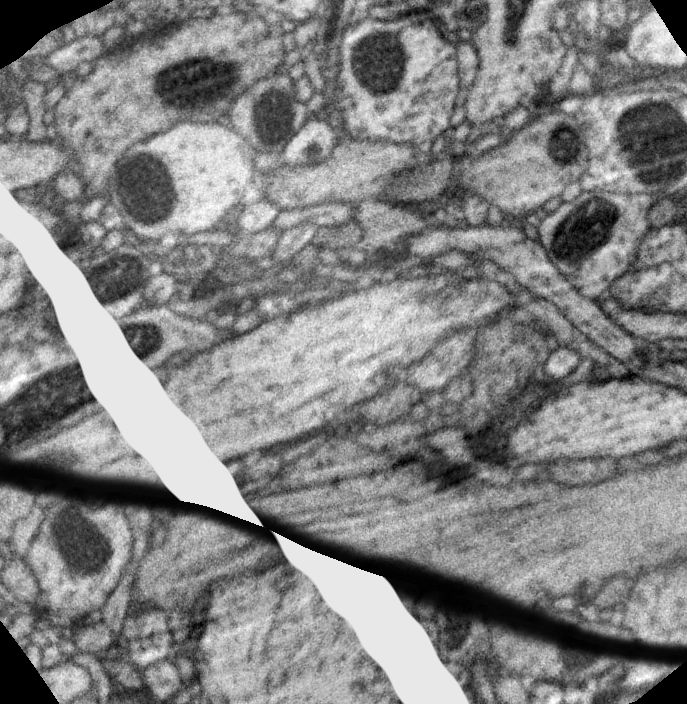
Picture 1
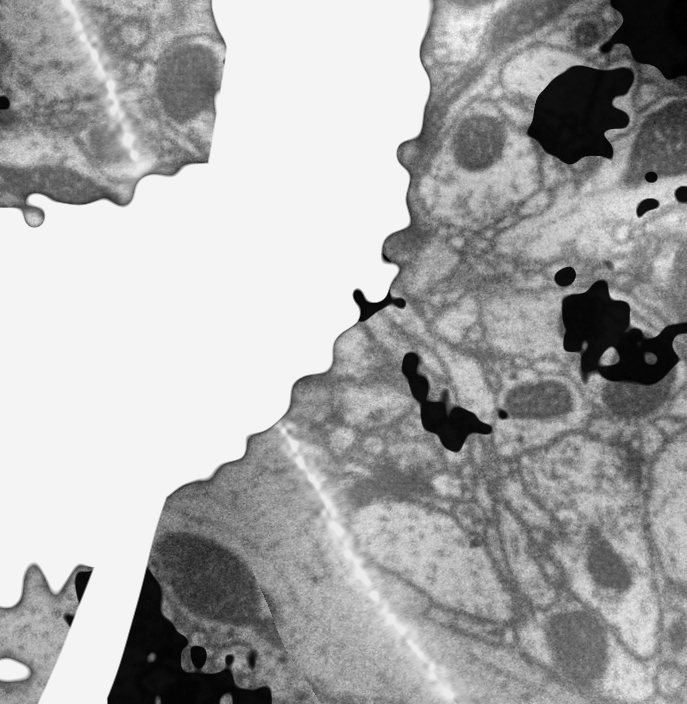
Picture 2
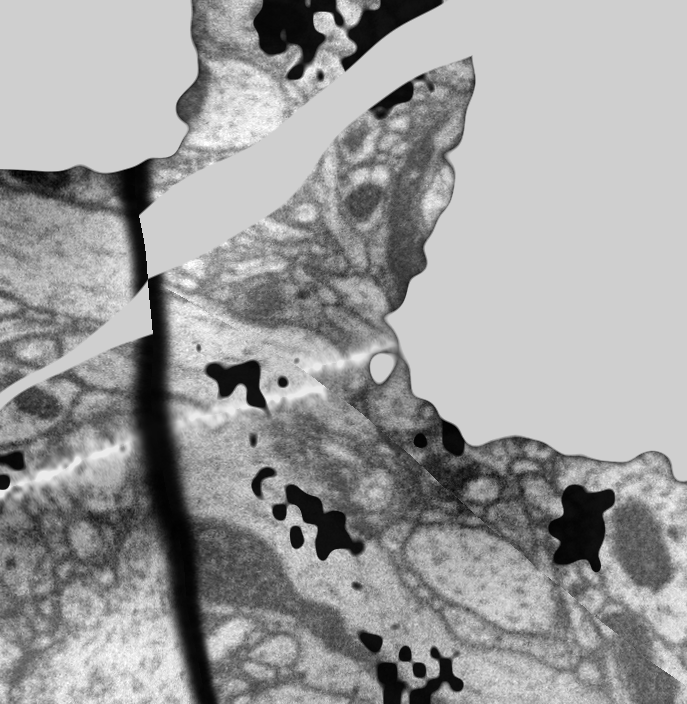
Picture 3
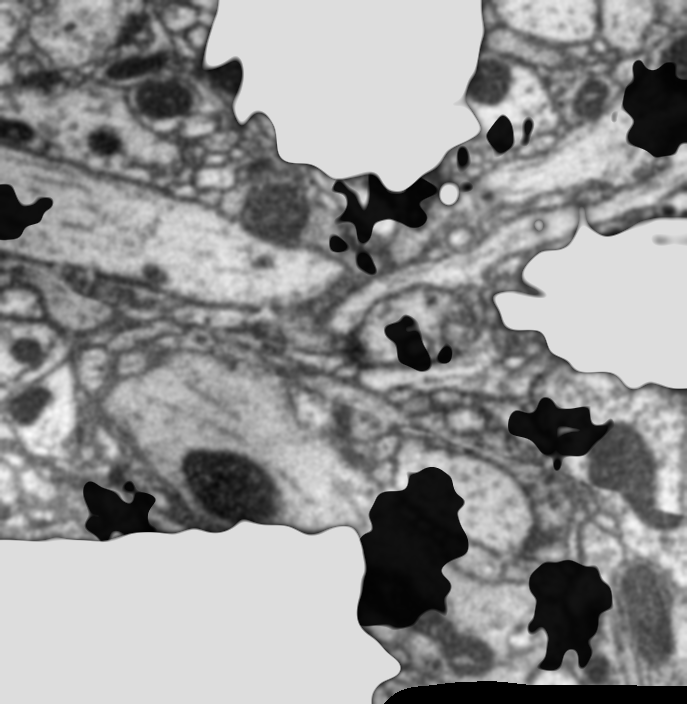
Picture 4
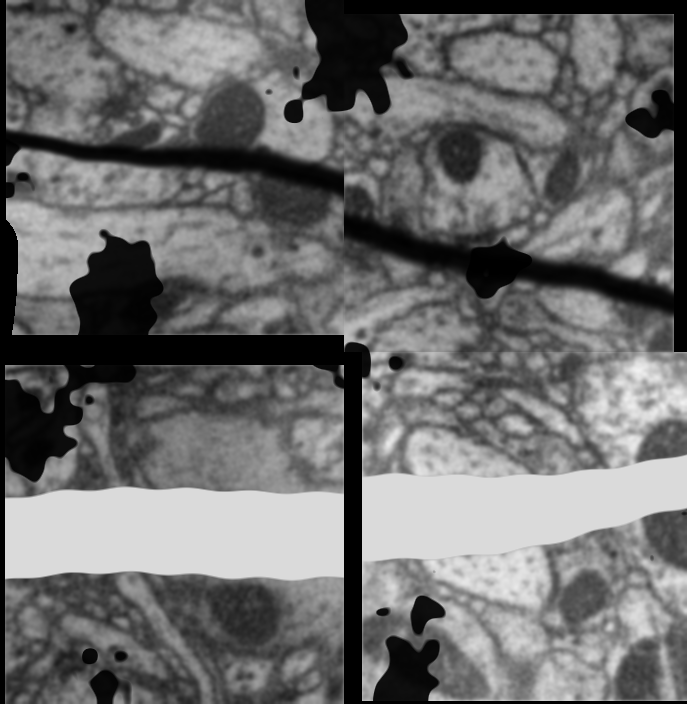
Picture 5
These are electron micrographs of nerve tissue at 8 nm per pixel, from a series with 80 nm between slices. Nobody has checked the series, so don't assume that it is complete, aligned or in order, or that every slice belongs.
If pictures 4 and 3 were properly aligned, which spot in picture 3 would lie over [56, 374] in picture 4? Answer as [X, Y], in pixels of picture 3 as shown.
[84, 435]

